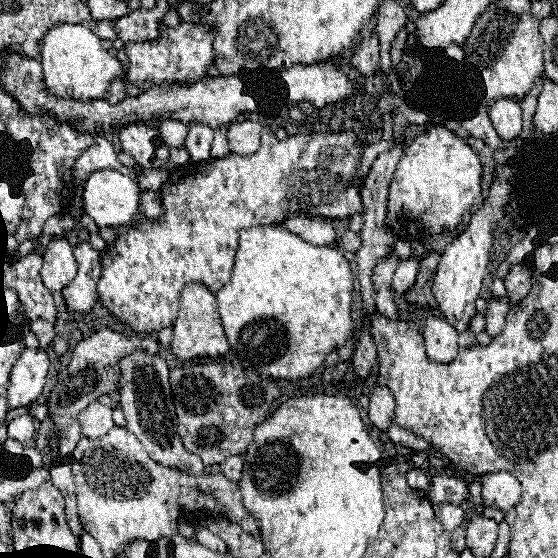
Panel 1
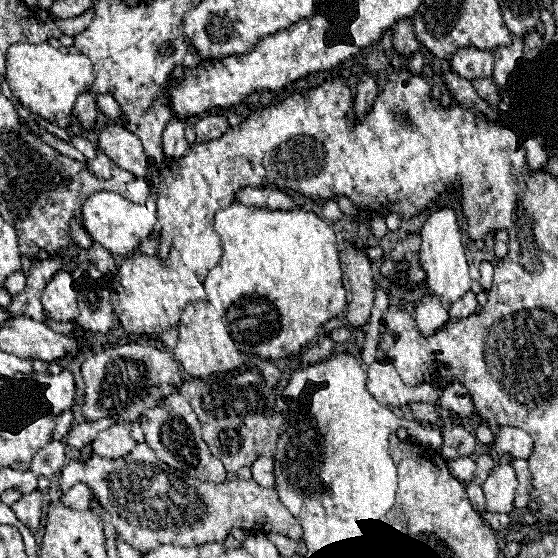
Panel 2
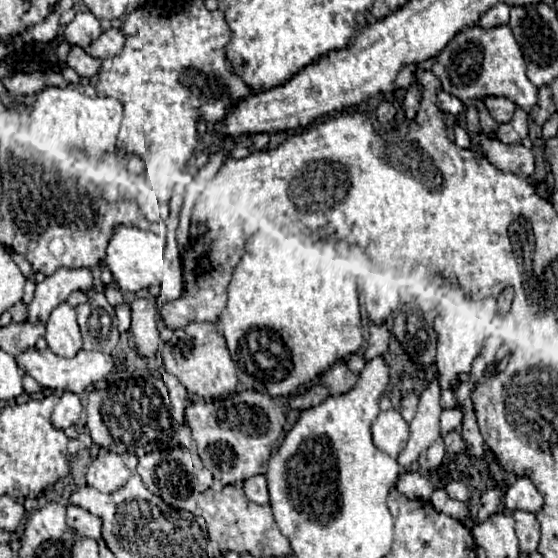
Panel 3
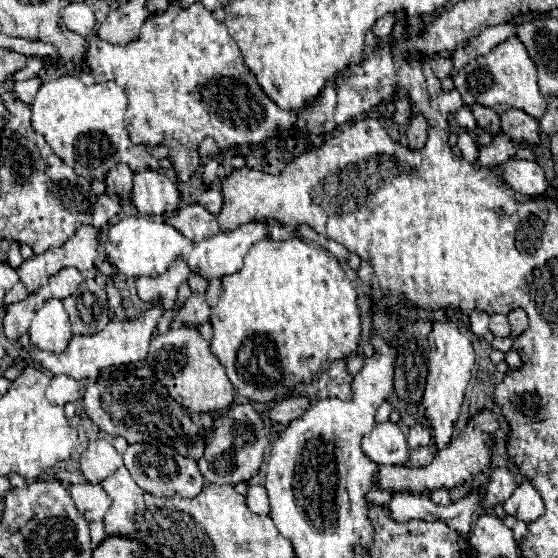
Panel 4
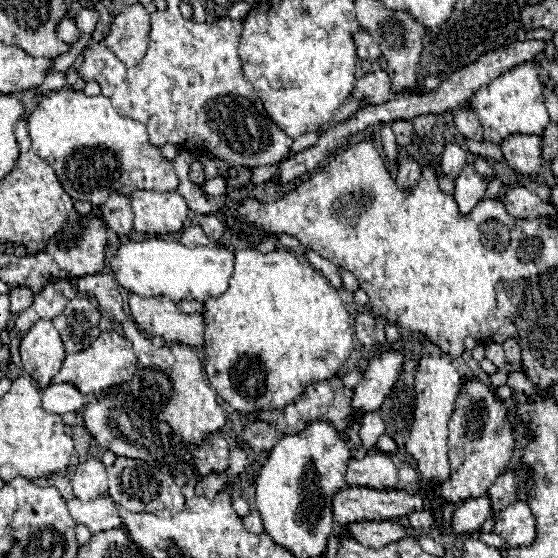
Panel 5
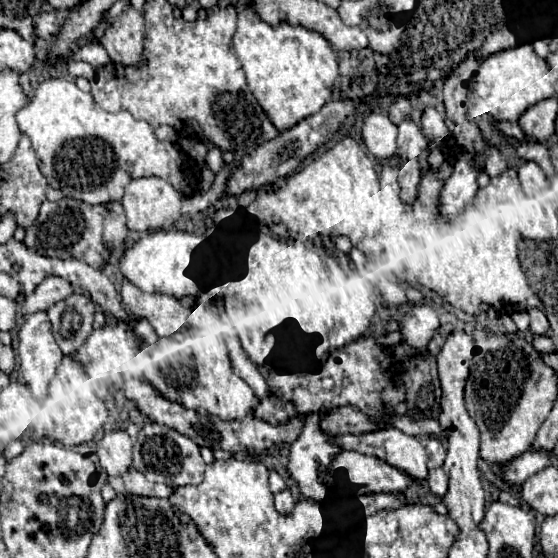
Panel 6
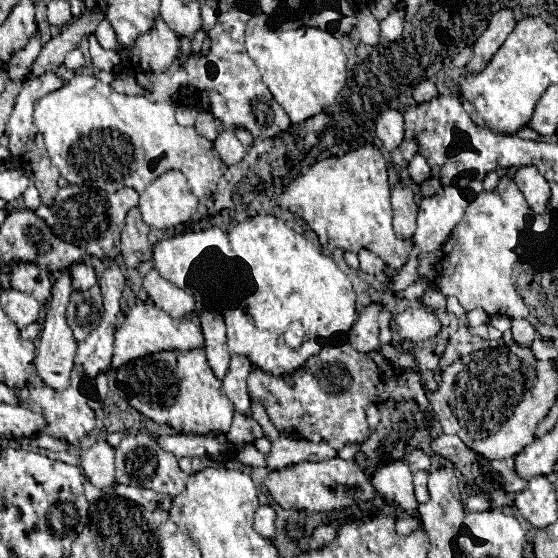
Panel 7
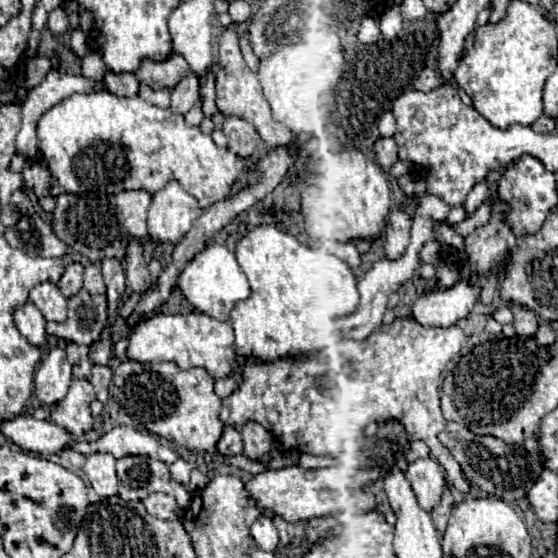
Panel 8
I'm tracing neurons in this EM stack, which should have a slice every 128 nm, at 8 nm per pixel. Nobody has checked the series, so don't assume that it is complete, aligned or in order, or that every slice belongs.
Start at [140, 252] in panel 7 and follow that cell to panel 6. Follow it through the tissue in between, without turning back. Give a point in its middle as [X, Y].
[115, 220]

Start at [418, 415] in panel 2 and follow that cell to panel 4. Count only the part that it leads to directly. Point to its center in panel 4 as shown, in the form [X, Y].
[420, 457]

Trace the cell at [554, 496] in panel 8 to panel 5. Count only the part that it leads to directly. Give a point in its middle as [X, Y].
[516, 524]

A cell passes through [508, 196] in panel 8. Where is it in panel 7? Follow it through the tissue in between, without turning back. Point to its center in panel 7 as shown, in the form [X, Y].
[535, 187]

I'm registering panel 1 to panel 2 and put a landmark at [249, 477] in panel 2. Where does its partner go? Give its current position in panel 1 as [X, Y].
[221, 471]

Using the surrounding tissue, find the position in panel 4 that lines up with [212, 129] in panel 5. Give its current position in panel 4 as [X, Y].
[217, 110]

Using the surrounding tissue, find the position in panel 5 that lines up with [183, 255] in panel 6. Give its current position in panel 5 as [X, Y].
[192, 264]

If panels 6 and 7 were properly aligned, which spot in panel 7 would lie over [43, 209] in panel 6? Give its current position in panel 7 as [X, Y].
[59, 199]

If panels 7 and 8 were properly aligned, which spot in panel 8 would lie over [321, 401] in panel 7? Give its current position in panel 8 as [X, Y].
[324, 408]

